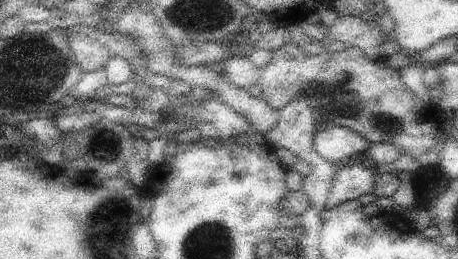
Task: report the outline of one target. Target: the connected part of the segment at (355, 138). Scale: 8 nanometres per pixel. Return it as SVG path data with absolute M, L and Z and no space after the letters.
M341 125L326 127L323 131L316 132L313 137L313 148L330 163L367 152L369 147L369 141Z

